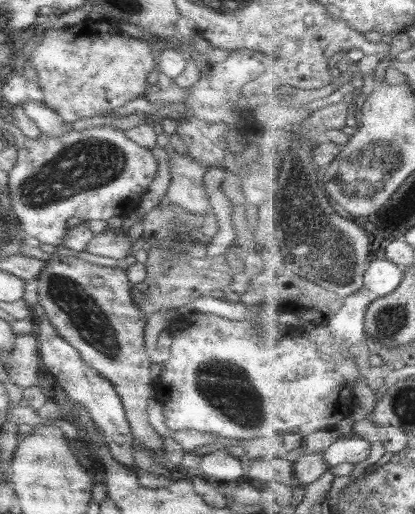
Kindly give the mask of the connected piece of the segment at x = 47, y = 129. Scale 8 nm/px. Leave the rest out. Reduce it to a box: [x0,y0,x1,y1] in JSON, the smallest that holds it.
[21,101,72,137]

